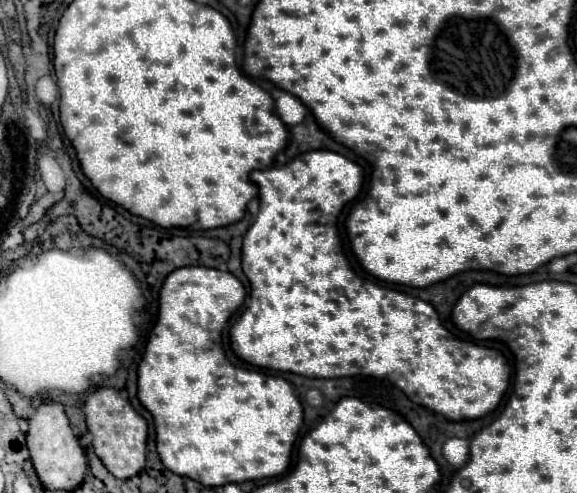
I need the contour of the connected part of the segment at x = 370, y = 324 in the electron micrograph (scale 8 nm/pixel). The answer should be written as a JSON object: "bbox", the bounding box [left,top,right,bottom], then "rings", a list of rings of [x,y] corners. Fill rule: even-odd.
{"bbox":[229,150,511,422],"rings":[[[313,150],[313,152],[305,152],[305,154],[297,156],[295,160],[291,160],[289,164],[285,164],[281,168],[269,168],[269,170],[253,172],[251,182],[257,184],[257,188],[259,188],[259,214],[257,214],[253,226],[243,236],[243,248],[241,248],[241,268],[243,268],[245,276],[249,278],[251,294],[249,294],[247,308],[243,310],[243,314],[237,318],[237,322],[229,330],[231,348],[241,360],[245,360],[253,366],[259,366],[259,368],[271,368],[271,370],[279,370],[279,372],[293,372],[293,374],[301,374],[301,376],[307,376],[307,378],[343,378],[343,376],[385,378],[393,386],[403,390],[405,396],[411,402],[415,402],[419,406],[425,406],[433,412],[439,412],[447,420],[453,420],[453,422],[475,420],[475,418],[481,418],[481,416],[485,416],[485,414],[489,414],[497,408],[497,404],[501,402],[501,398],[503,398],[503,394],[509,386],[509,374],[511,374],[511,370],[507,366],[507,360],[497,350],[491,350],[491,348],[485,348],[485,346],[465,342],[465,340],[459,340],[459,338],[451,336],[451,332],[441,326],[437,312],[427,302],[423,302],[419,298],[413,298],[413,296],[407,296],[403,292],[385,288],[377,282],[371,282],[371,280],[355,274],[353,268],[349,266],[349,260],[347,260],[347,256],[343,254],[343,248],[341,248],[341,238],[339,238],[335,220],[337,220],[339,212],[343,210],[343,206],[347,202],[353,202],[357,198],[359,190],[361,190],[363,170],[355,162],[347,160],[345,156],[341,156],[337,152]]]}

